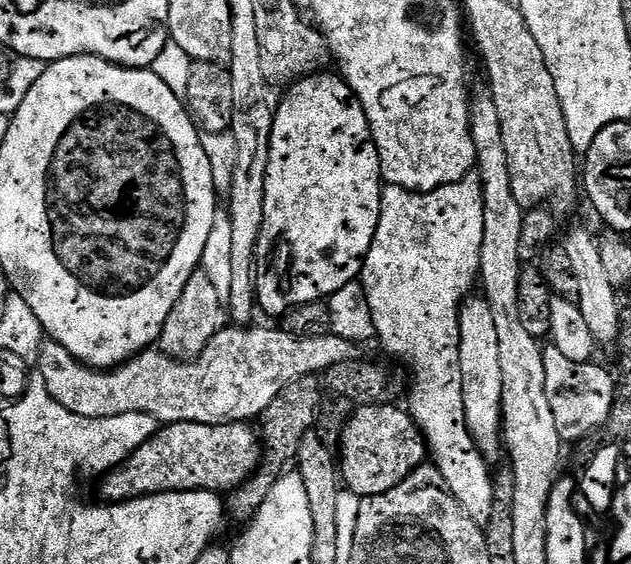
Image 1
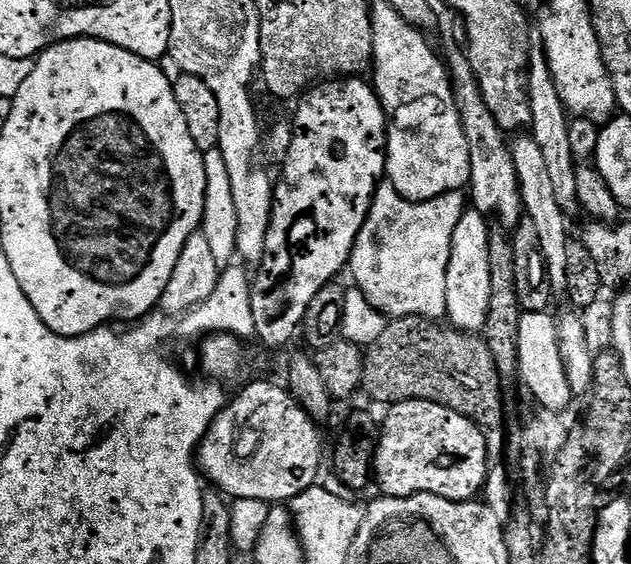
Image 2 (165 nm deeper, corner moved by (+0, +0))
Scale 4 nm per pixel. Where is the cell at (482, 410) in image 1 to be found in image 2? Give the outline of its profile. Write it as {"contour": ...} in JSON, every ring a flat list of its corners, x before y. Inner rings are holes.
{"contour":[[465,210,454,226,450,260,446,266,446,320,451,327,469,334,484,331,491,300,489,221,475,210]]}

